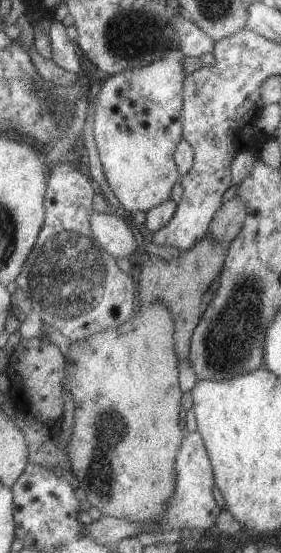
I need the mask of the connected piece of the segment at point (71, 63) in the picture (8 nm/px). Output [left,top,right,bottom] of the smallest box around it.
[49,18,82,77]

